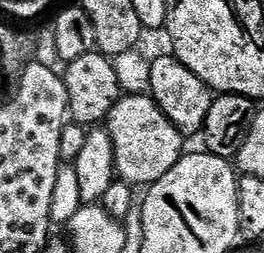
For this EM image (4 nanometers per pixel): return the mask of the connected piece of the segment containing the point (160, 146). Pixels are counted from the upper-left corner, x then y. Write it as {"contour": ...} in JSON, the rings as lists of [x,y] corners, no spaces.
{"contour":[[[124,95],[116,102],[116,106],[108,113],[106,128],[116,160],[116,172],[119,180],[128,182],[133,187],[147,187],[153,185],[174,163],[178,163],[186,152],[185,134],[174,127],[166,119],[166,115],[159,109],[148,95]]]}

